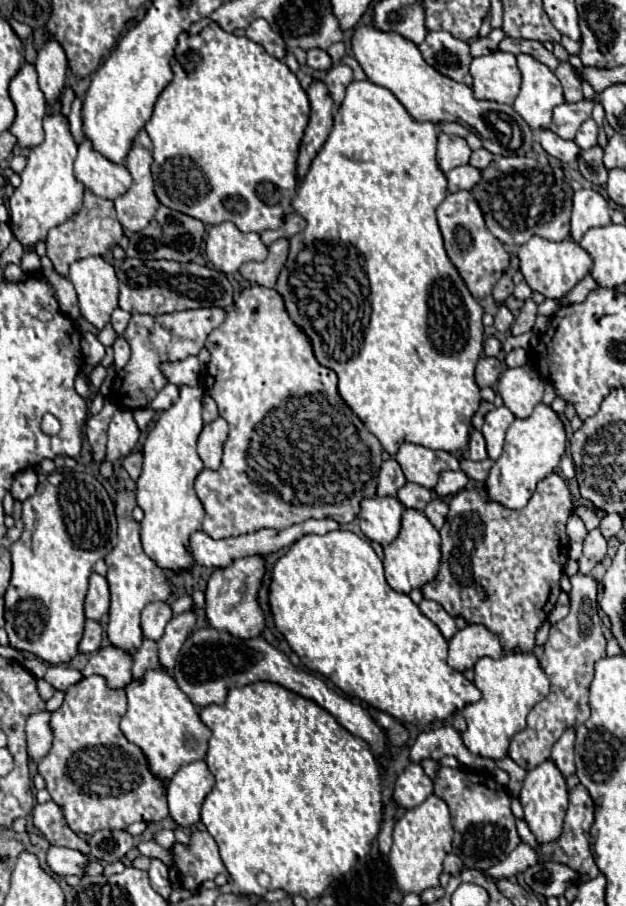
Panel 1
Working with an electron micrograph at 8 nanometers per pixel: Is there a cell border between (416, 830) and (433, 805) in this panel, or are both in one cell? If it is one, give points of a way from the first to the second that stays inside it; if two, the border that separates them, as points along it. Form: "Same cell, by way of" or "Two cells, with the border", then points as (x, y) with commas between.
Same cell, by way of (419, 814)

